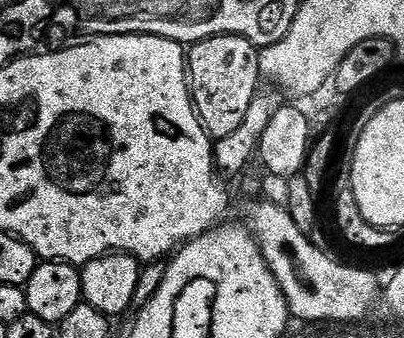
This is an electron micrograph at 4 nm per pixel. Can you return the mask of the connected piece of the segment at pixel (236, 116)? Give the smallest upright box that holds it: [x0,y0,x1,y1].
[186,34,264,140]

